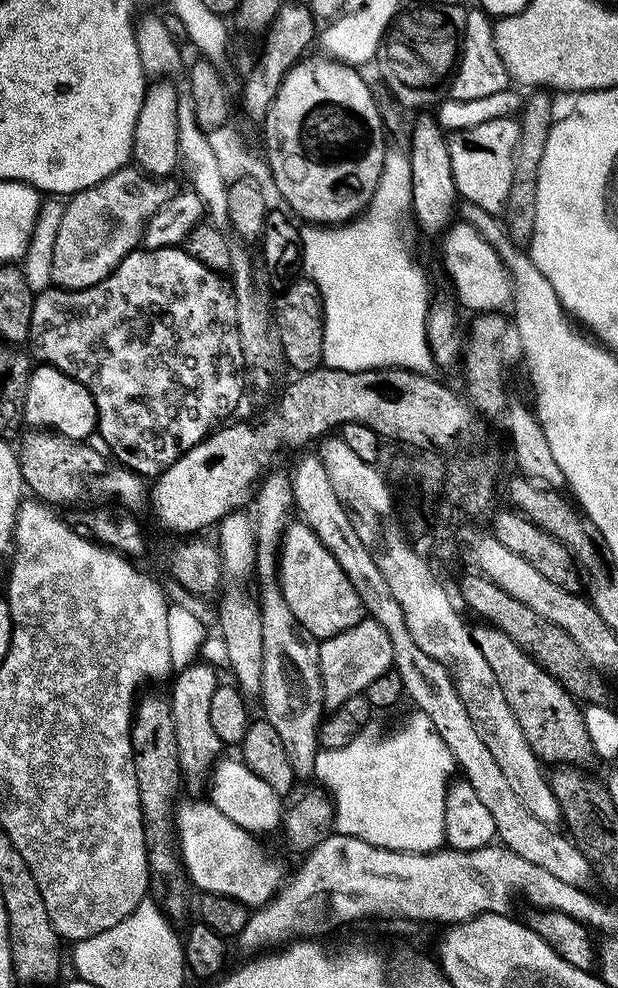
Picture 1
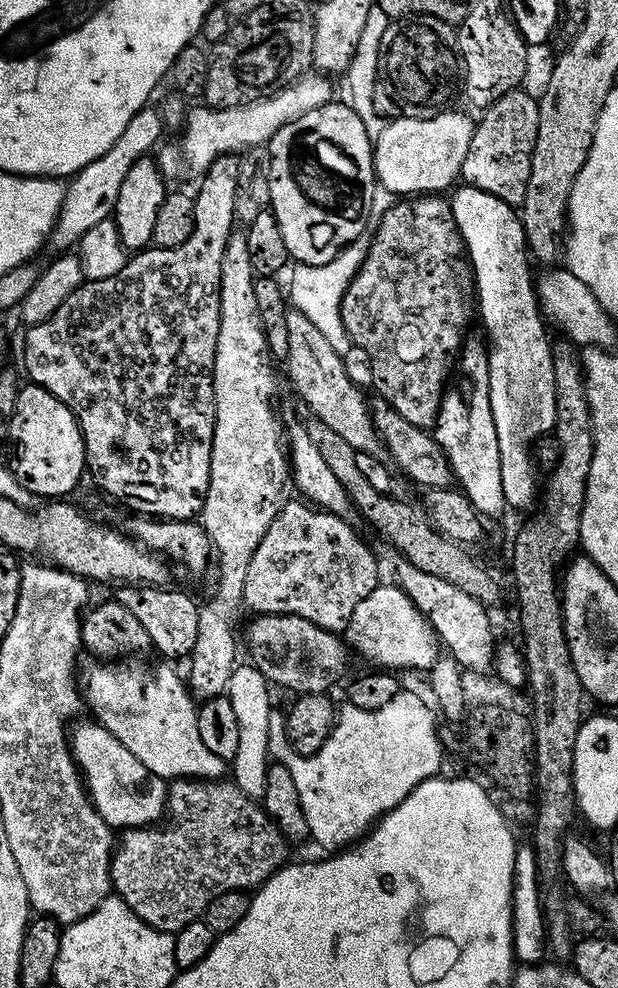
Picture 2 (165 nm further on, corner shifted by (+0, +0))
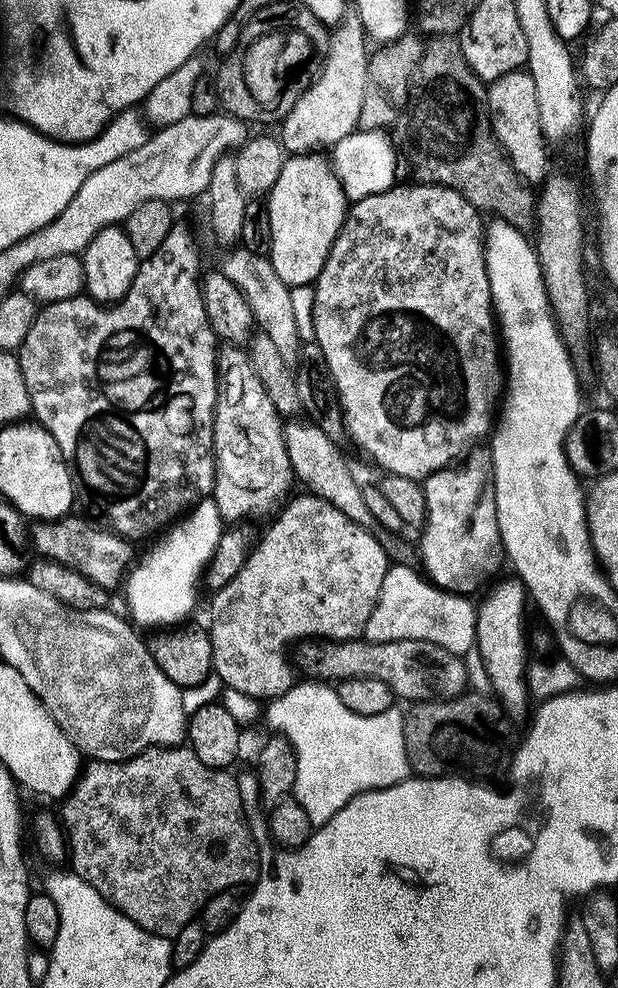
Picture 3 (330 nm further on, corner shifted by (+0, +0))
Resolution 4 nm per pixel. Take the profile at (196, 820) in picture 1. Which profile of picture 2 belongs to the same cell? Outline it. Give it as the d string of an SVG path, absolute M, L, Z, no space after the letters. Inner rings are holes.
M98 722L80 724L70 732L72 757L80 770L92 805L106 823L116 830L143 828L165 819L168 803L168 784L165 777L156 776L114 738Z

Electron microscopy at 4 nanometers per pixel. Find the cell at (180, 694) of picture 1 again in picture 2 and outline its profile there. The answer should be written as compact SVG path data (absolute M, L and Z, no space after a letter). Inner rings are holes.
M234 230L230 234L230 238L226 242L226 252L222 254L222 278L220 279L220 317L218 318L218 346L214 350L214 370L212 371L212 385L214 386L214 394L216 395L216 417L214 418L214 434L212 435L212 449L210 450L210 482L208 483L208 489L206 490L206 498L204 499L204 509L200 511L198 517L199 523L204 525L204 532L208 536L208 541L212 543L214 549L215 559L218 561L220 559L220 577L216 580L216 592L212 592L208 596L208 601L205 604L201 603L199 605L200 613L198 614L198 638L194 641L194 650L190 659L187 661L188 664L188 676L186 672L186 684L190 689L193 697L197 701L203 702L214 698L215 696L222 696L227 693L228 683L230 682L231 674L238 665L238 659L236 659L236 632L232 629L232 619L235 618L239 612L242 612L242 605L244 603L244 587L246 586L246 570L250 570L250 558L254 558L254 550L258 550L258 542L262 542L262 537L266 535L266 530L270 530L270 522L274 522L274 518L280 513L280 507L286 503L286 495L284 496L284 491L287 488L290 488L290 463L289 463L289 453L286 451L286 436L282 431L282 424L280 428L280 420L276 417L276 412L272 409L272 395L276 392L276 372L272 369L272 363L274 363L274 357L271 352L268 350L268 339L264 337L264 329L260 322L260 311L256 308L256 299L254 298L254 286L256 285L256 280L254 279L254 273L252 267L250 266L250 249L246 246L246 231L244 230Z

